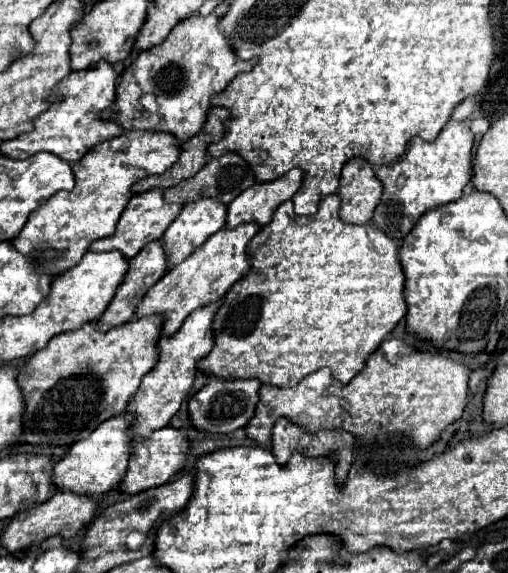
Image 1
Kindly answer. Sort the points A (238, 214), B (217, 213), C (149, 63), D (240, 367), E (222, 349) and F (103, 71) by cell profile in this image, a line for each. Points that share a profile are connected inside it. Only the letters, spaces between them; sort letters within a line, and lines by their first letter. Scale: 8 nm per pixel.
A
B
C
D E
F

